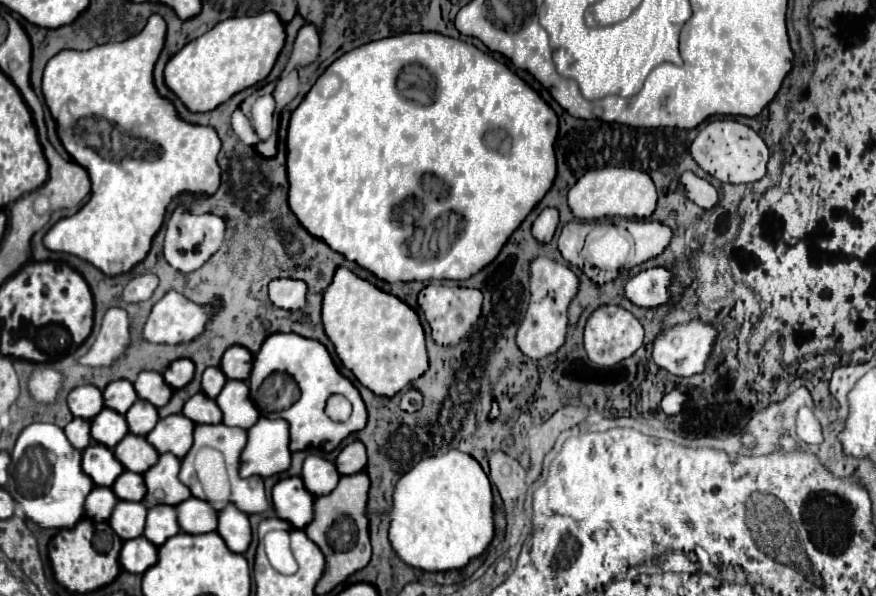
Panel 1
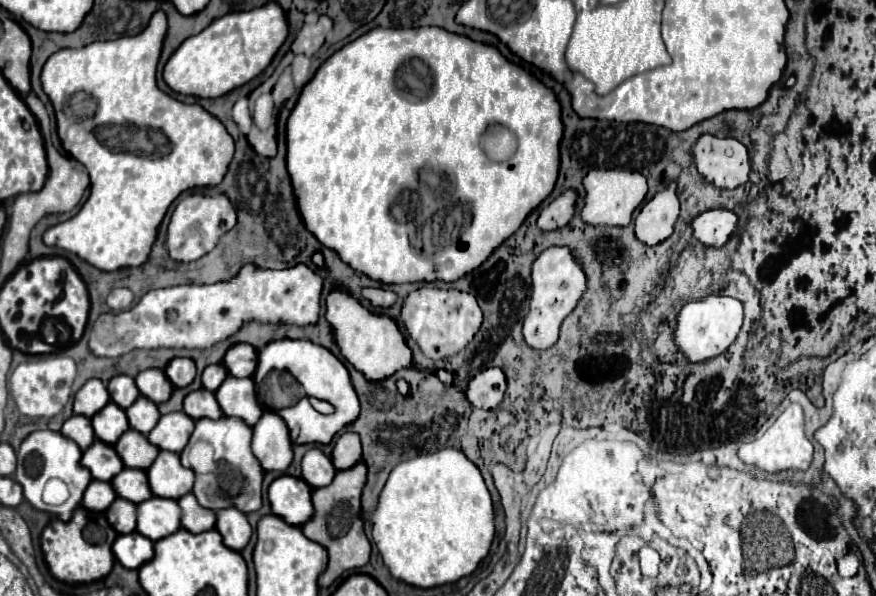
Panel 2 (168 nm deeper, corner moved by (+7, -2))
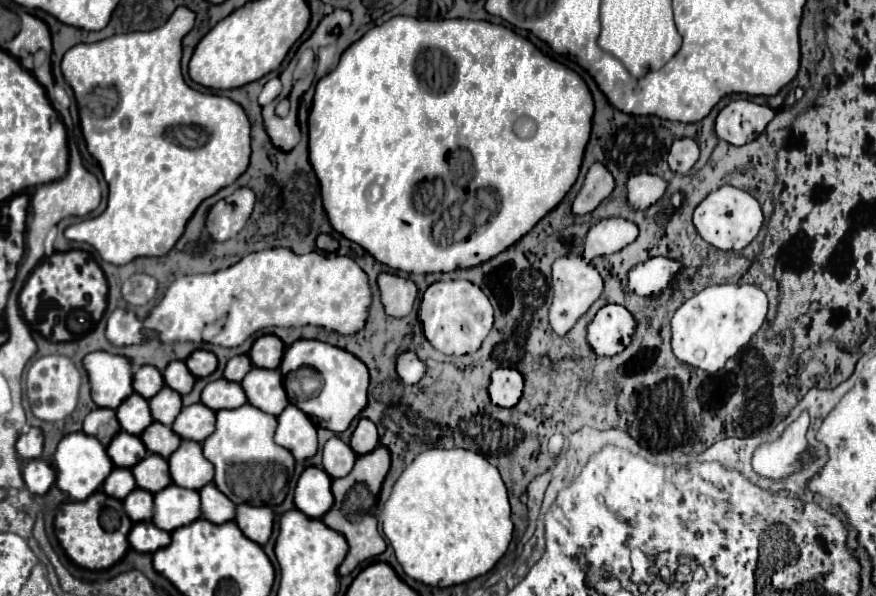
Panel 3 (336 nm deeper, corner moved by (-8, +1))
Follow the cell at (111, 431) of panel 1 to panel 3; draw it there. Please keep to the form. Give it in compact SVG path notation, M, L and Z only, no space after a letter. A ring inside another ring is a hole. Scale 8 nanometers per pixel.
M132 393L118 409L116 409L116 415L120 419L120 425L124 431L132 433L132 435L140 435L154 419L150 415L150 407L148 407L148 401L138 395L138 393Z

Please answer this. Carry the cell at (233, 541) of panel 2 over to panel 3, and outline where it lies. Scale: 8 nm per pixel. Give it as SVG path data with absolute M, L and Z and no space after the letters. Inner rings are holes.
M244 503L244 505L238 505L236 509L236 523L240 523L240 529L244 531L244 535L248 535L248 539L264 545L272 535L274 511L272 507L264 507L264 505L254 507Z

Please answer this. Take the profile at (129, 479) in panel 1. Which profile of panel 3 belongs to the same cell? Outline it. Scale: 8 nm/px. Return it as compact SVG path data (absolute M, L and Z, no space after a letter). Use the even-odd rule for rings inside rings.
M152 453L146 455L140 463L136 463L136 467L132 467L132 473L136 485L150 493L158 493L172 483L168 461L162 455L152 455Z

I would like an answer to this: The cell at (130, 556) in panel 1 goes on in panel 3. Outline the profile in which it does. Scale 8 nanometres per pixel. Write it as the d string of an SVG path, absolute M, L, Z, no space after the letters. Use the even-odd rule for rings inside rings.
M140 521L134 523L128 541L140 553L154 553L170 543L170 533L160 531L160 527L156 527L152 521Z

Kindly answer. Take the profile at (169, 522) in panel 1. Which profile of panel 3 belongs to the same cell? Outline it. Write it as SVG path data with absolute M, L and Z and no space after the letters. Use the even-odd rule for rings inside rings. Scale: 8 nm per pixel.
M176 483L164 487L154 495L154 517L152 521L164 529L174 531L176 527L184 527L184 523L192 523L198 519L200 511L200 493L192 489L178 487Z

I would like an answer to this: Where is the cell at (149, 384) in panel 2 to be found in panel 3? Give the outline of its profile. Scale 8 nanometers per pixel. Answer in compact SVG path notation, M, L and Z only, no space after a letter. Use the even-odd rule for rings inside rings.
M176 361L164 369L164 381L168 387L178 391L180 395L186 395L192 391L196 377L190 373L190 369L186 367L184 361Z

